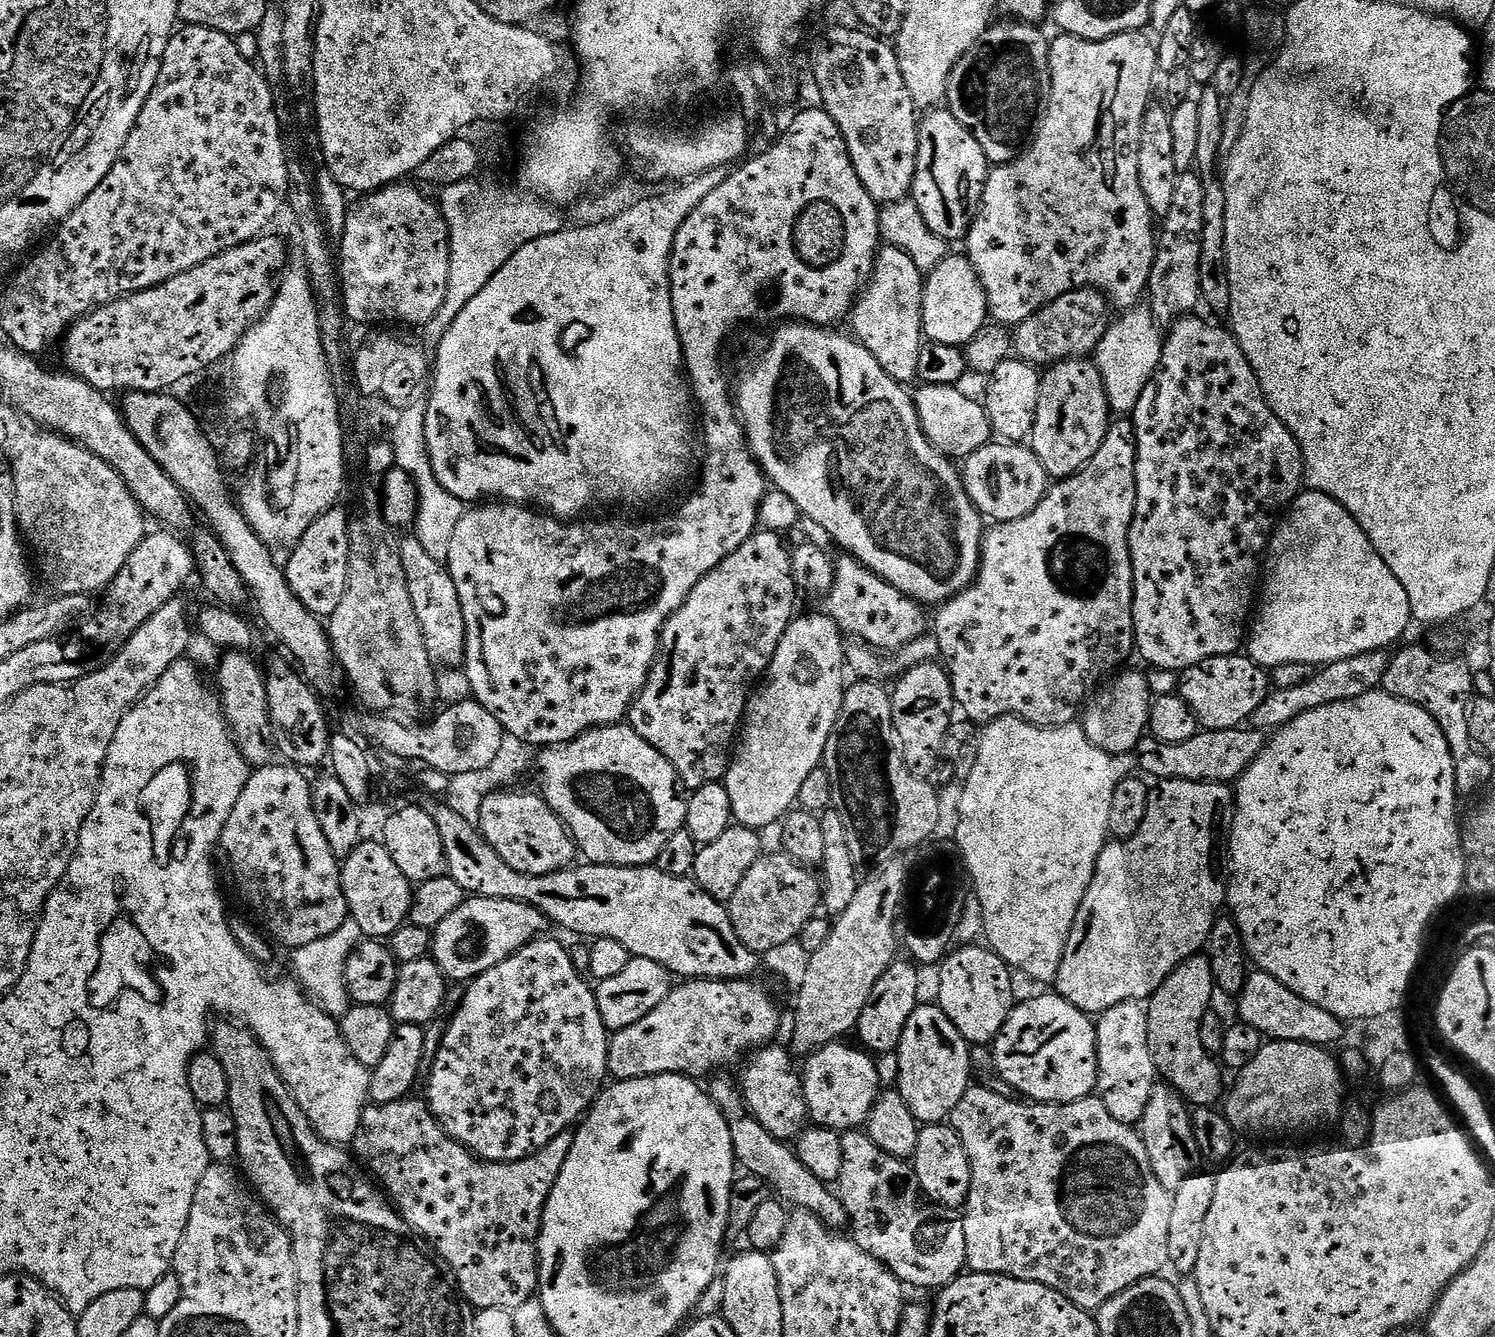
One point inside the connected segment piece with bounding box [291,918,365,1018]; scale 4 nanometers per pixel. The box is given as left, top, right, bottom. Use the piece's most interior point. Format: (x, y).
(319, 966)

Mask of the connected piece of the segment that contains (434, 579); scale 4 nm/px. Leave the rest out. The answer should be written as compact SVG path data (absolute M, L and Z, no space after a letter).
M408 534L400 540L400 557L406 570L406 582L410 590L410 602L418 614L422 626L422 638L426 642L426 654L430 654L432 663L444 670L456 670L464 660L464 651L468 648L469 617L464 615L454 578L445 565L434 562L415 534Z

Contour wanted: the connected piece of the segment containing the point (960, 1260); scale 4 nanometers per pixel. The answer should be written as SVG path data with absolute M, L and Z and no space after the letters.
M849 1130L841 1135L840 1141L844 1161L838 1195L852 1224L851 1239L881 1260L905 1285L947 1288L968 1263L961 1213L931 1202L916 1208L918 1185L913 1165L886 1154L863 1131Z

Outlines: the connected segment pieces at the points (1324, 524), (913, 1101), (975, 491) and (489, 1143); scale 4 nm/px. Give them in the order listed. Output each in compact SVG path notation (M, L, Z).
M1301 491L1300 495L1292 501L1290 508L1291 511L1279 521L1274 539L1270 544L1271 551L1276 551L1276 565L1272 568L1272 581L1268 584L1268 593L1265 596L1263 593L1258 600L1258 611L1255 613L1254 623L1251 625L1250 635L1246 640L1247 655L1261 668L1273 670L1272 668L1280 668L1283 664L1316 664L1312 666L1323 666L1334 662L1342 662L1342 658L1354 658L1358 654L1391 649L1391 644L1407 630L1408 623L1413 623L1412 607L1402 582L1398 582L1398 578L1394 578L1390 566L1386 566L1386 562L1378 554L1378 550L1374 550L1366 530L1362 530L1360 523L1337 500L1321 492Z
M921 1003L914 1010L914 1014L910 1014L910 1022L906 1022L906 1030L902 1034L898 1049L898 1057L900 1056L898 1091L906 1106L910 1106L916 1121L921 1125L927 1126L947 1121L960 1099L967 1094L970 1087L968 1075L972 1072L972 1060L968 1057L968 1051L970 1051L968 1041L962 1038L954 1022L950 1022L950 1018L946 1018L946 1014L938 1006L932 1005L931 1008L930 1005Z
M989 442L985 448L979 448L968 456L963 464L963 481L967 495L985 517L993 516L993 521L1017 520L1036 512L1039 504L1041 503L1041 507L1049 495L1048 472L1031 447L1023 443Z
M544 939L533 940L521 952L516 952L509 960L502 961L497 968L491 968L489 972L484 972L467 985L468 993L465 994L456 1017L449 1022L448 1029L444 1032L444 1041L436 1052L436 1061L432 1064L432 1115L452 1139L464 1145L472 1155L493 1164L510 1164L514 1160L524 1160L527 1156L533 1156L539 1148L545 1148L554 1138L569 1131L596 1103L596 1097L600 1095L609 1079L610 1033L602 1022L593 985L580 976L578 970L574 970L574 962L568 957L568 948L565 945L560 945L556 940Z

